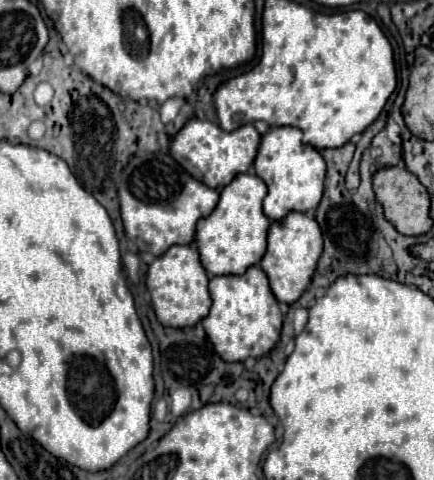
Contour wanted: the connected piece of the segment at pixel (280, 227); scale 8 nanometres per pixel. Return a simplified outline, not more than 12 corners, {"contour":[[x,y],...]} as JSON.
{"contour":[[291,211],[271,221],[259,265],[275,299],[295,303],[319,257],[321,229]]}

